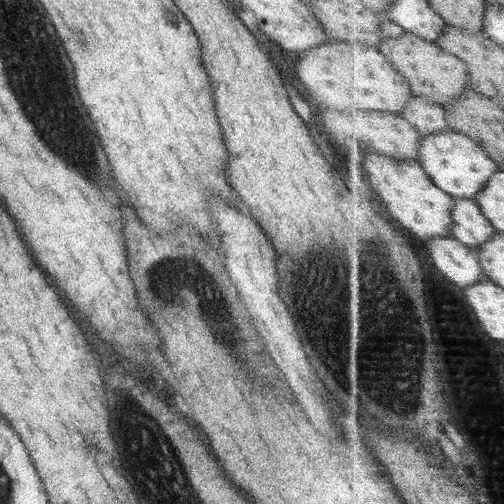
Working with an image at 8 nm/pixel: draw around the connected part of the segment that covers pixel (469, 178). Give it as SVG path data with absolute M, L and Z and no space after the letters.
M445 129L437 134L428 134L422 138L418 161L429 174L435 186L459 198L474 199L484 189L488 178L500 170L499 165L488 156L488 151L474 137L453 129Z

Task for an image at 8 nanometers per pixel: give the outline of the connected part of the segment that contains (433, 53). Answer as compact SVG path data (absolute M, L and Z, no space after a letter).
M405 32L399 38L391 37L385 40L385 44L381 44L381 50L383 54L387 54L393 66L408 79L415 97L428 97L443 106L460 97L467 87L472 87L467 62L413 33Z

